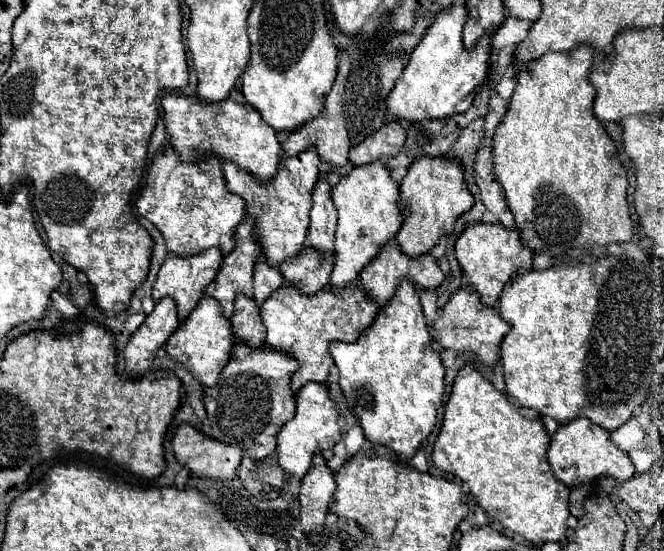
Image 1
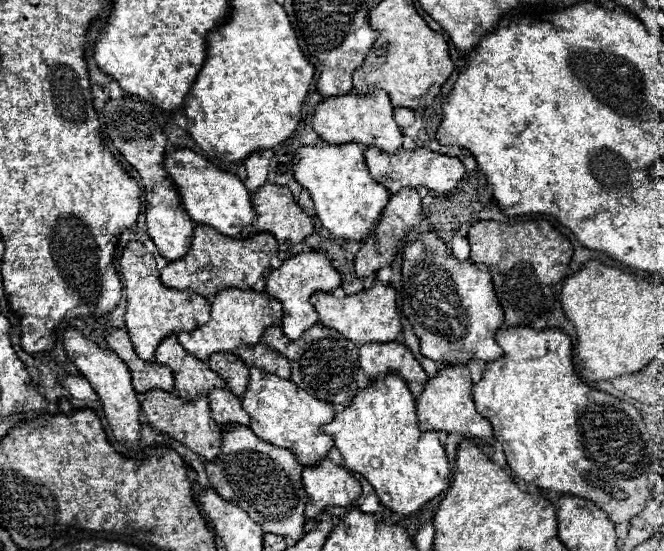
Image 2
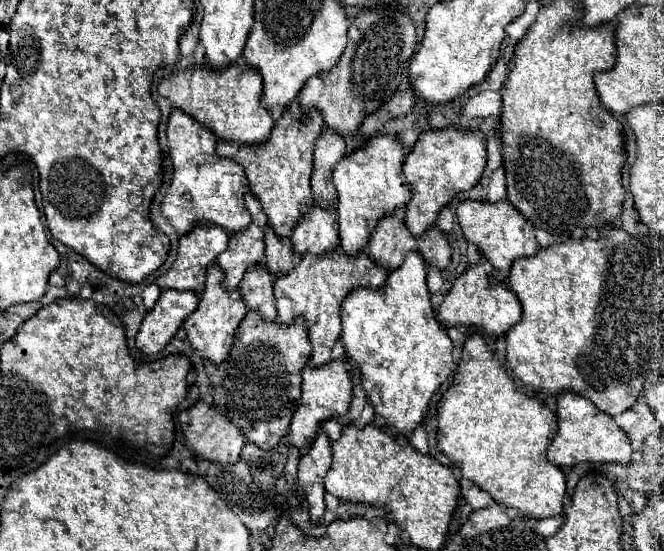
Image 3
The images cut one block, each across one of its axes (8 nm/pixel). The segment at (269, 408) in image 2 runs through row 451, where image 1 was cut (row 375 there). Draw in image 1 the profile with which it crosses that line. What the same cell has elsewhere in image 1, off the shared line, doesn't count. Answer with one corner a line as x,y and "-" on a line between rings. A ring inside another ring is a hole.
282,284
260,308
262,314
262,324
266,326
266,346
270,350
284,350
290,358
294,358
298,362
298,370
292,374
290,378
290,390
296,394
302,386
306,386
308,382
318,382
318,384
328,384
328,374
332,368
332,356
328,354
328,344
330,340
358,340
358,334
362,334
374,320
378,312
376,302
372,302
360,288
358,284
346,286
344,290
320,290
316,296
304,296
300,294
300,290
296,286
288,286

